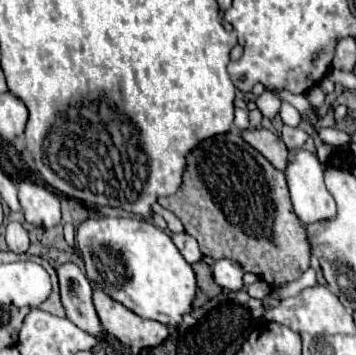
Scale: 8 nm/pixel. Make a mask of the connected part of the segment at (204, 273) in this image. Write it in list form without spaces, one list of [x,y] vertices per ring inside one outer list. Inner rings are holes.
[[[198,261],[198,263],[192,265],[192,269],[194,269],[194,273],[196,273],[198,289],[200,289],[204,295],[208,295],[208,297],[216,297],[216,295],[222,291],[222,289],[214,283],[214,279],[212,279],[212,267],[210,267],[208,263]]]

